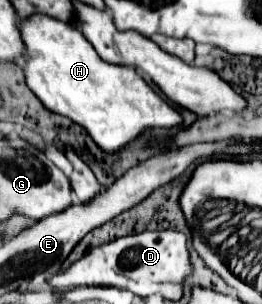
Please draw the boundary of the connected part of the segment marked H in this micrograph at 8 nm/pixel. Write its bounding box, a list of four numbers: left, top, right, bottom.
[19,16,183,154]

